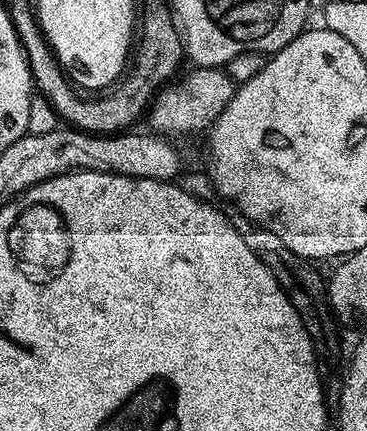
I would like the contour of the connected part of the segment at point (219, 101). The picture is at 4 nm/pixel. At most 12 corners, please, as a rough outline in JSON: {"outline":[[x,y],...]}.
{"outline":[[194,68],[154,95],[149,129],[205,131],[232,100],[222,68]]}

